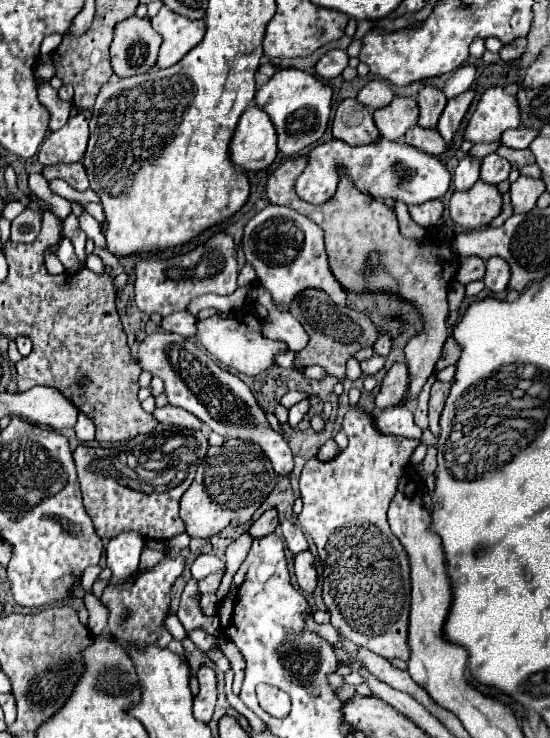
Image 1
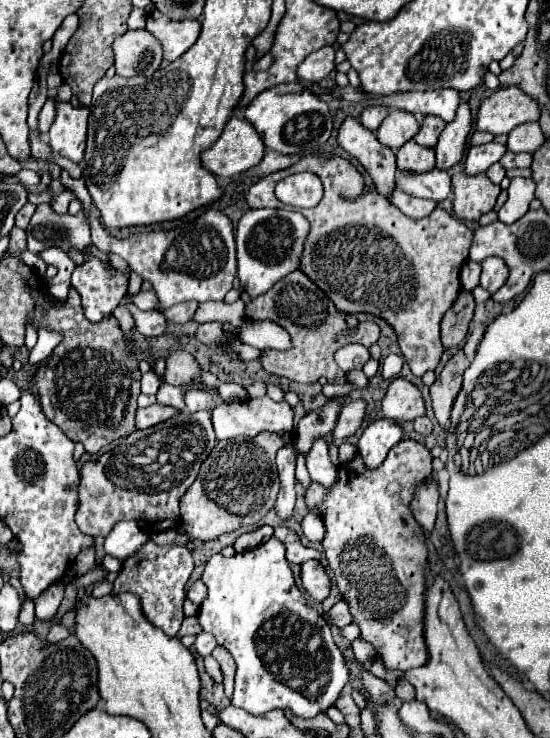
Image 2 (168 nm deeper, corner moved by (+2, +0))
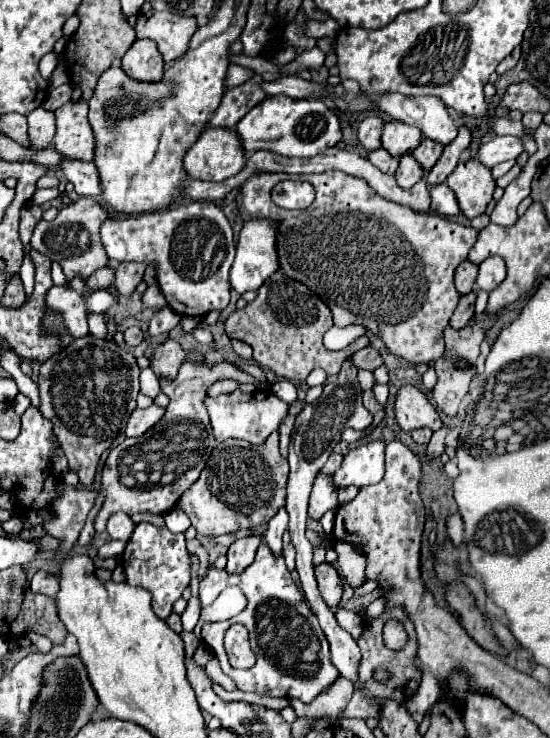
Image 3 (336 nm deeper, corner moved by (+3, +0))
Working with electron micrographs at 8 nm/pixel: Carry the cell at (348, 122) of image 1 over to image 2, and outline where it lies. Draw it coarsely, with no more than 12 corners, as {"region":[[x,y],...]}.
{"region":[[356,118],[338,132],[340,146],[372,176],[376,190],[394,188],[396,154]]}

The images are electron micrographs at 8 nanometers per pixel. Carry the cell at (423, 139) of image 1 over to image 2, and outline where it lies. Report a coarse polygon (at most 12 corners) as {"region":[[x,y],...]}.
{"region":[[406,142],[396,158],[400,172],[430,172],[434,150]]}

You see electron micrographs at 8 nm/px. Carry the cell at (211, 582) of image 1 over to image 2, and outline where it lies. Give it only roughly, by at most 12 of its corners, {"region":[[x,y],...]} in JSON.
{"region":[[284,544],[224,558],[198,622],[232,704],[326,712],[350,674]]}

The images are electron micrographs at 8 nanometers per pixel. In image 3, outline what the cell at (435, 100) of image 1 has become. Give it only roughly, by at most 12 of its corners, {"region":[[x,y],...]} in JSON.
{"region":[[423,138],[411,154],[429,172],[439,160],[443,146]]}

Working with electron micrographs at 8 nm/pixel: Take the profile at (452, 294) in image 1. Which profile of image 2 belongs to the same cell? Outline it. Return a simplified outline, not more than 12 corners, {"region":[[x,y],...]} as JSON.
{"region":[[462,290],[442,320],[444,348],[460,346],[474,314],[472,292]]}

